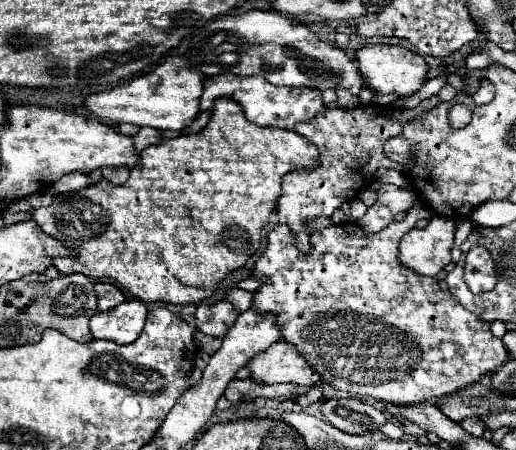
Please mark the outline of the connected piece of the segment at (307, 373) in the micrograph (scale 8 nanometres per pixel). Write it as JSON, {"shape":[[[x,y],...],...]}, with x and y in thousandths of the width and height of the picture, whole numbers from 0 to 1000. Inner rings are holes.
{"shape":[[[537,758],[517,780],[490,793],[479,807],[479,820],[486,824],[486,847],[498,856],[576,851],[603,860],[622,847],[599,807],[552,758]]]}

